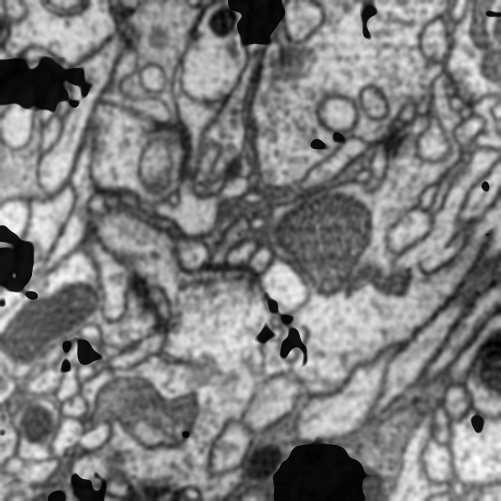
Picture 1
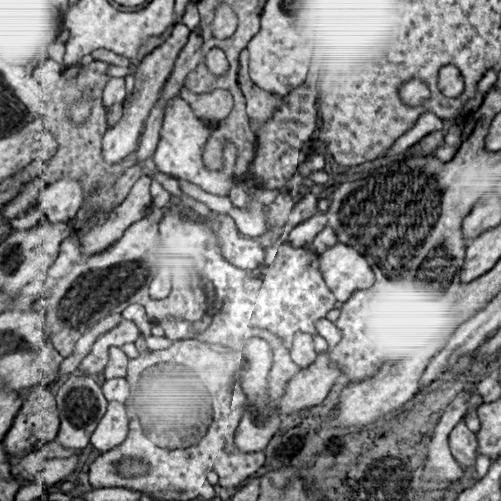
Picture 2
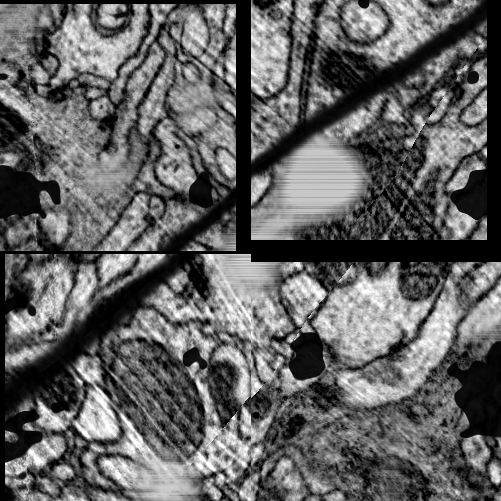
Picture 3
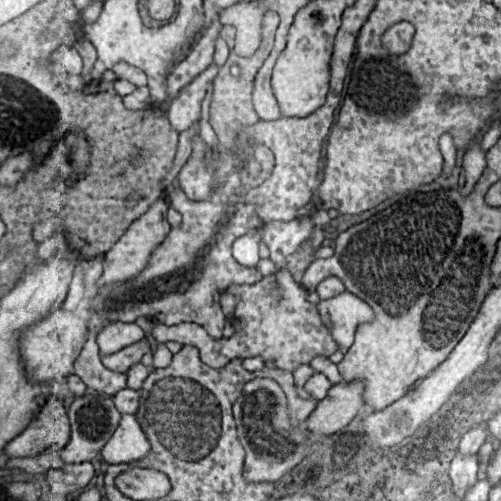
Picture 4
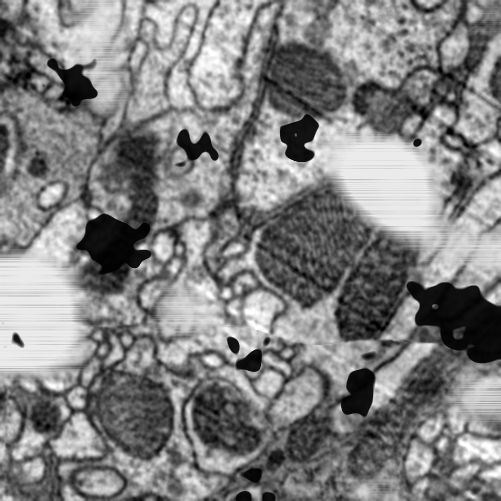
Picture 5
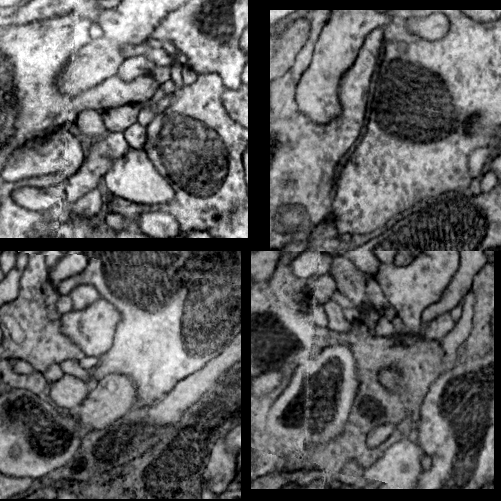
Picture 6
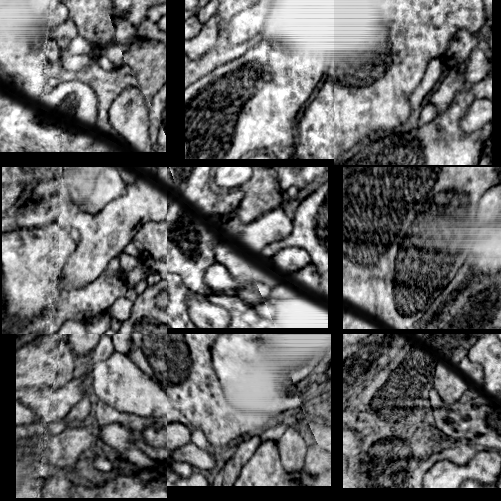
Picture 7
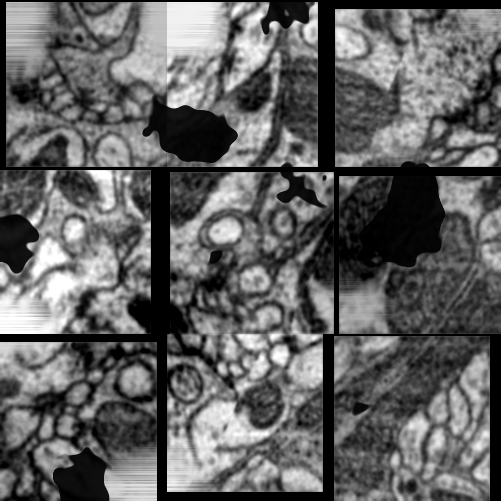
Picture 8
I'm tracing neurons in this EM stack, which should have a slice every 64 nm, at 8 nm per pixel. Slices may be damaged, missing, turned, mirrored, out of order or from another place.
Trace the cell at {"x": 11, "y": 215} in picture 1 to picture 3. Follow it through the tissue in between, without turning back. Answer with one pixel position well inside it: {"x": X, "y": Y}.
{"x": 55, "y": 227}

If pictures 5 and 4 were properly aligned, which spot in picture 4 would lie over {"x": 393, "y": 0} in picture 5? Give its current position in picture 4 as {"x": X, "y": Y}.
{"x": 475, "y": 4}

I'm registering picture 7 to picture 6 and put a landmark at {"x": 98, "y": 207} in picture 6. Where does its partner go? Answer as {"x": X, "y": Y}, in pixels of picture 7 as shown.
{"x": 87, "y": 419}

